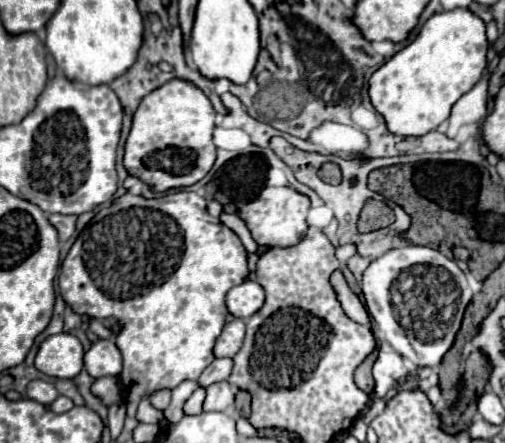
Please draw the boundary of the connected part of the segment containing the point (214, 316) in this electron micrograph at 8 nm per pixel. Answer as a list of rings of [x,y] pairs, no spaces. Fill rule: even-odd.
[[[179,190],[179,192],[169,192],[169,194],[163,194],[159,198],[143,198],[143,196],[133,196],[131,192],[119,196],[109,208],[101,208],[93,220],[87,224],[87,228],[77,236],[75,244],[71,246],[69,254],[65,256],[63,264],[61,264],[61,274],[59,274],[59,290],[61,290],[61,296],[65,300],[65,304],[79,316],[89,316],[89,318],[97,318],[97,320],[103,320],[103,318],[115,318],[121,326],[121,332],[119,336],[115,338],[115,344],[123,356],[123,372],[119,376],[121,384],[123,384],[123,396],[125,396],[125,402],[127,402],[127,416],[135,416],[137,412],[137,404],[139,400],[151,396],[153,392],[161,390],[161,388],[169,388],[173,390],[175,386],[179,386],[183,380],[197,380],[199,374],[215,360],[213,356],[213,344],[217,340],[217,336],[221,334],[223,330],[223,324],[227,320],[227,306],[225,306],[225,294],[241,284],[245,278],[247,278],[249,270],[247,270],[247,252],[239,240],[239,236],[227,228],[223,222],[219,222],[217,218],[209,216],[207,214],[207,200],[195,192],[187,192],[187,190]]]

